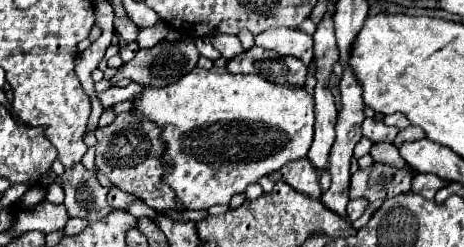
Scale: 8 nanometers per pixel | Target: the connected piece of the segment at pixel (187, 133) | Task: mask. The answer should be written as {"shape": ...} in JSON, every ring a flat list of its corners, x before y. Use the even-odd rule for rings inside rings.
{"shape":[[195,67,173,85,161,89,145,87,135,99,133,111,143,113,163,127,163,159,173,165,173,169,167,171,165,183,175,189,177,199,185,209,209,209,211,205,227,205,229,199,235,193,243,193,249,183,257,183,263,175,281,169,285,163,305,157,313,141,313,109,313,95,309,95,305,87,275,85,257,75,233,75,225,67,213,67,209,71]]}

